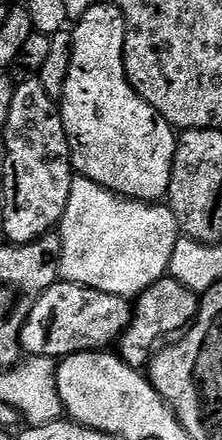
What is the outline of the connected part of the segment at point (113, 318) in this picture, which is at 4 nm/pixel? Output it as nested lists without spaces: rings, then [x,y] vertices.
[[[57,280],[35,299],[20,328],[20,347],[25,355],[63,360],[72,354],[103,351],[119,343],[132,319],[133,303],[127,298],[79,286],[77,282]]]

